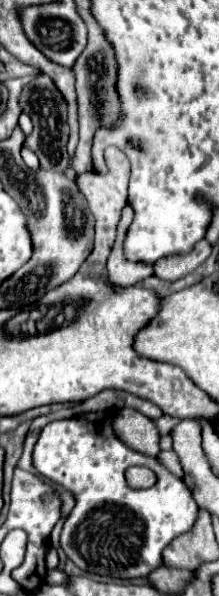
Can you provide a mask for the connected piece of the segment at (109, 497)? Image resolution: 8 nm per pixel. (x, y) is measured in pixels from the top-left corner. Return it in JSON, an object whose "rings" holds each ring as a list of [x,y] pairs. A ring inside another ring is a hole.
{"rings":[[[98,411],[98,413],[86,413],[80,417],[48,423],[34,445],[32,463],[40,475],[62,485],[76,499],[76,505],[68,515],[68,519],[64,521],[64,527],[60,533],[60,547],[64,549],[68,559],[82,571],[88,571],[94,575],[106,575],[106,577],[112,575],[122,579],[146,577],[156,567],[162,565],[164,547],[178,535],[192,531],[200,509],[182,479],[168,473],[154,457],[132,451],[116,437],[112,429],[112,417],[114,417],[112,411]],[[132,465],[152,467],[152,471],[156,471],[158,475],[156,485],[142,491],[132,491],[132,487],[124,479],[124,471]]]}

